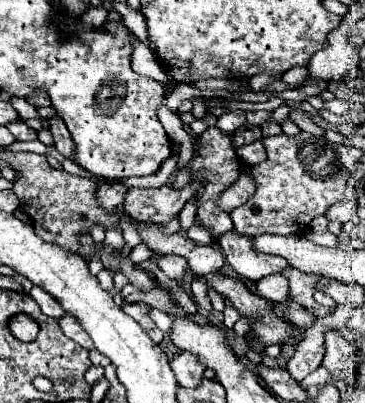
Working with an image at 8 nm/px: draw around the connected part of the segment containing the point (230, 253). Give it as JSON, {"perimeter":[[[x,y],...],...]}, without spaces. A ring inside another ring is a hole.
{"perimeter":[[[230,230],[222,236],[216,238],[216,244],[220,246],[226,262],[242,276],[248,280],[260,280],[268,274],[282,272],[290,264],[284,258],[272,256],[272,254],[262,254],[250,246],[254,236],[248,234],[238,234],[236,230]]]}

